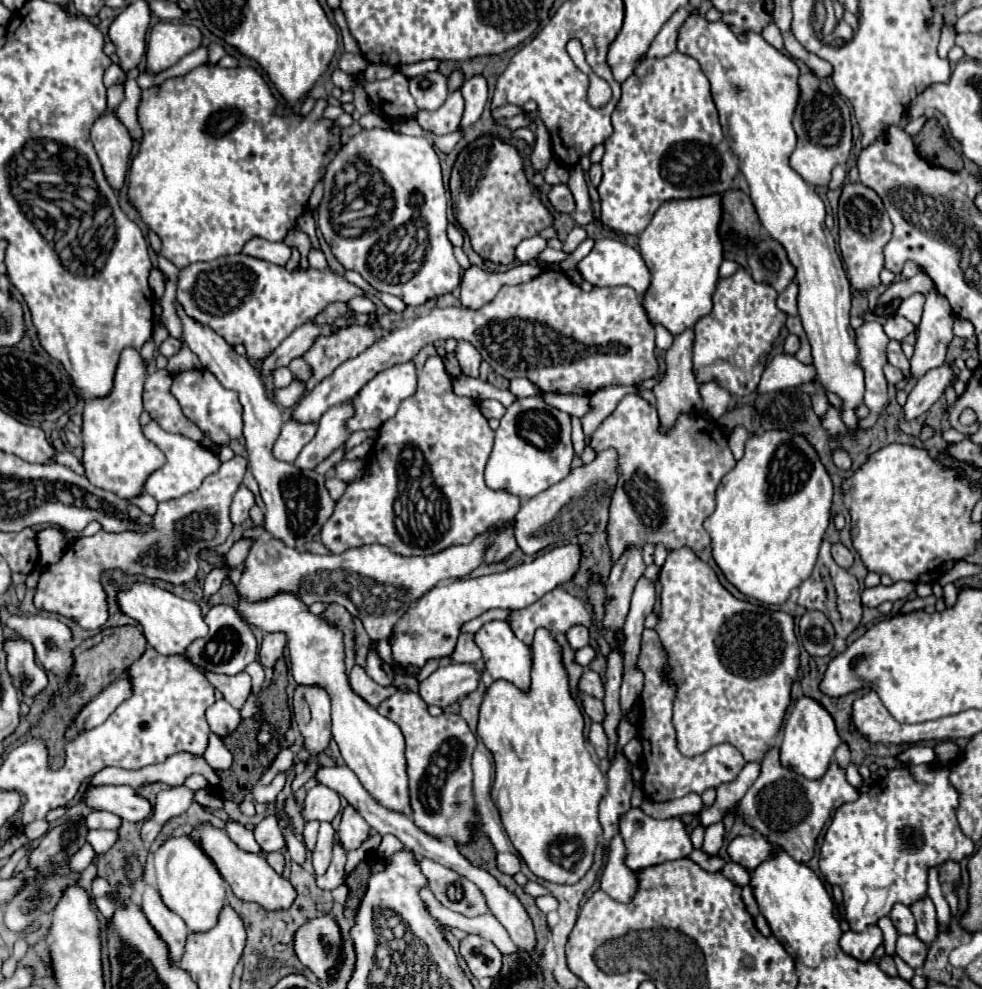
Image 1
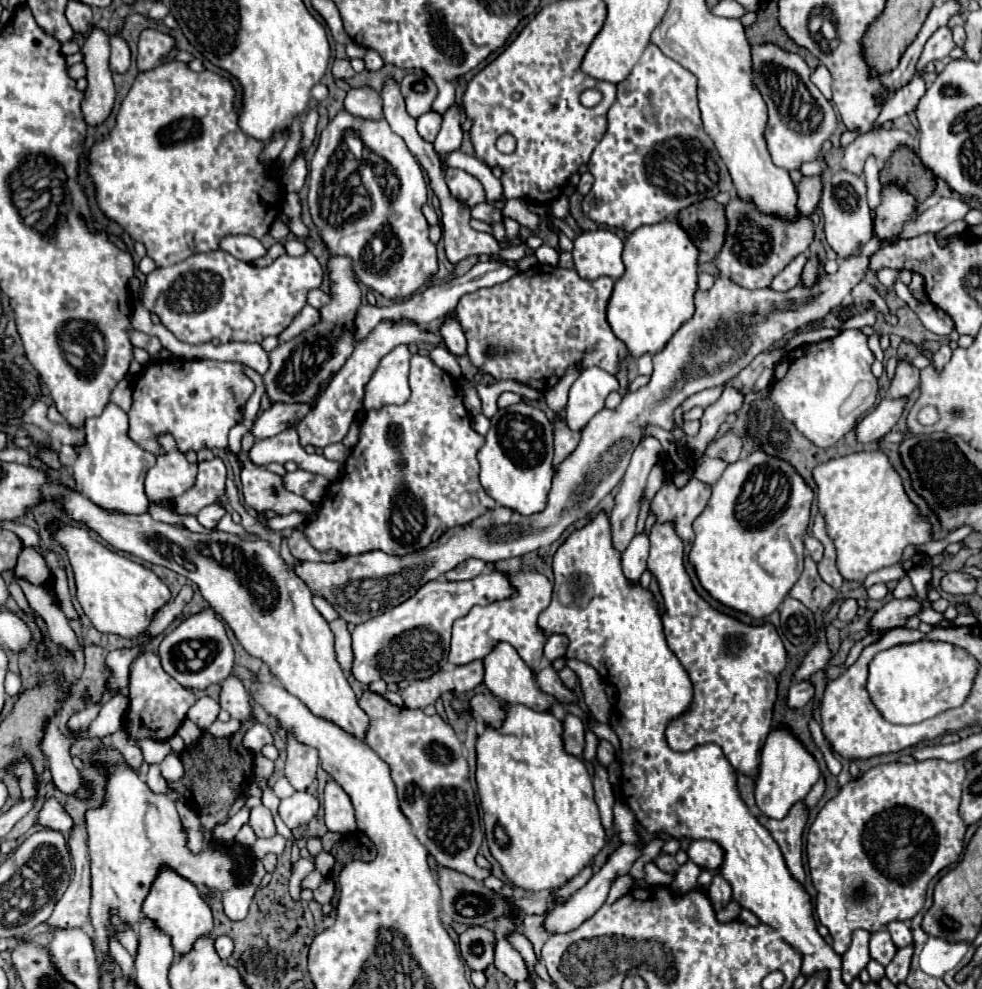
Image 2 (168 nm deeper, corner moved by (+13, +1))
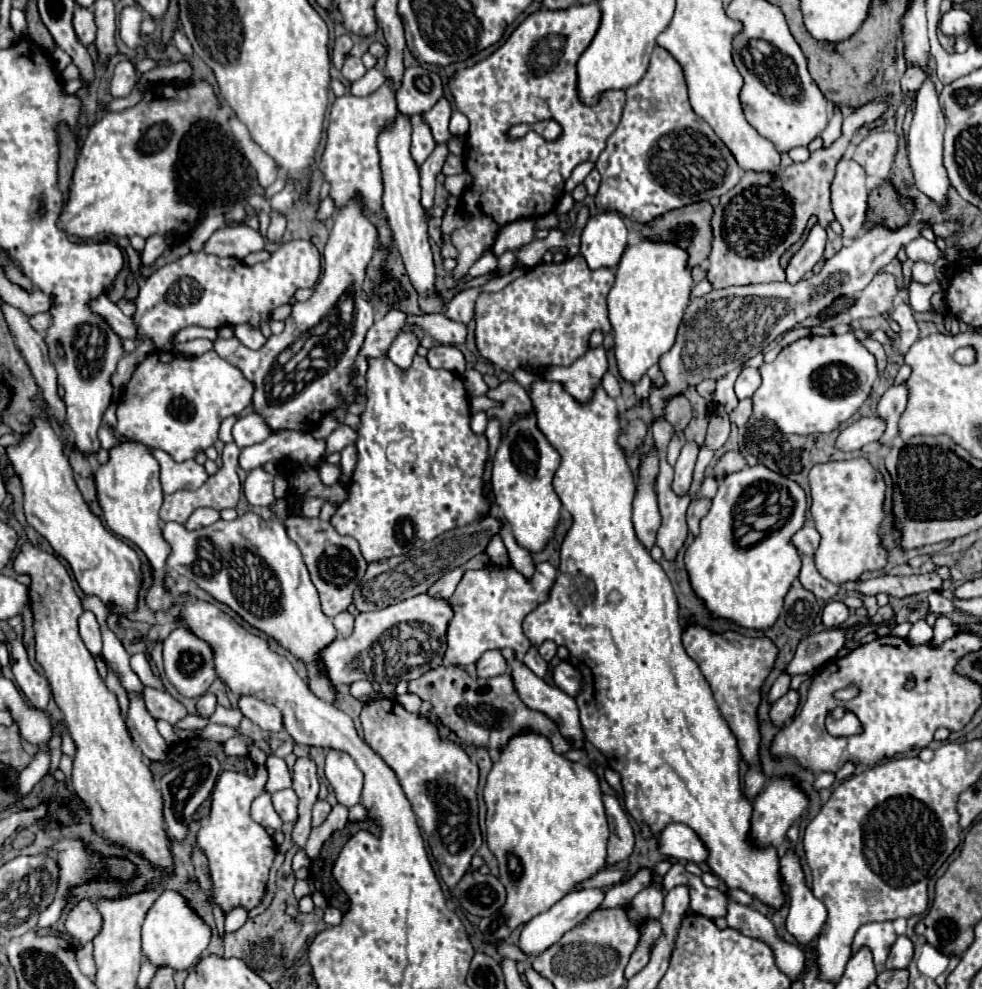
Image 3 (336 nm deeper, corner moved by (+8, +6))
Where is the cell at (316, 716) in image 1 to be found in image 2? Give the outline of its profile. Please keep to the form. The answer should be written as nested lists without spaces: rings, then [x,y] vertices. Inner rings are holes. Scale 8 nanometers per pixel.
[[[287,734],[287,762],[285,776],[293,784],[295,790],[307,790],[307,786],[315,780],[315,772],[319,766],[319,752],[311,746],[305,746],[295,738],[295,734]]]

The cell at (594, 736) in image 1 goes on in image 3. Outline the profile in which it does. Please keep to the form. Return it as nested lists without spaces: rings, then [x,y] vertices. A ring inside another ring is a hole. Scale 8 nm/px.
[[[440,665],[424,673],[420,679],[410,681],[408,693],[414,693],[422,701],[428,701],[432,705],[430,707],[432,721],[448,727],[466,745],[502,751],[514,735],[518,735],[520,731],[532,731],[548,737],[556,753],[566,753],[570,749],[570,741],[566,741],[560,735],[558,727],[548,717],[544,717],[538,711],[532,711],[520,701],[510,673],[490,679],[480,679],[480,677],[470,677],[460,667]]]

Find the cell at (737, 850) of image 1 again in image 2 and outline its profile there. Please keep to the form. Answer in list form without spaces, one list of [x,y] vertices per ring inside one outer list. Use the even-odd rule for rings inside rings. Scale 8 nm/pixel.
[[[695,840],[687,848],[687,854],[689,854],[689,858],[697,866],[715,872],[723,864],[723,854],[725,852],[723,852],[723,848],[717,842],[711,842],[711,840]]]

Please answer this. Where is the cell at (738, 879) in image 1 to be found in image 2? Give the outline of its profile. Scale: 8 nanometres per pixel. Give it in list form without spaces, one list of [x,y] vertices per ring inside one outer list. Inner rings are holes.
[[[717,874],[717,876],[713,876],[713,882],[711,882],[707,894],[709,894],[713,906],[719,910],[719,908],[723,908],[731,900],[731,886],[729,886],[729,882],[721,874]]]

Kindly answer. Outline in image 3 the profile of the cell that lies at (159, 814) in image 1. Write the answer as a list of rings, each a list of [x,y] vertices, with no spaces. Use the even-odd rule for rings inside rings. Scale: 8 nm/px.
[[[128,693],[128,713],[126,713],[126,727],[134,743],[140,747],[142,755],[154,761],[164,761],[166,757],[166,741],[156,729],[156,719],[148,713],[144,705],[144,695],[142,693]]]

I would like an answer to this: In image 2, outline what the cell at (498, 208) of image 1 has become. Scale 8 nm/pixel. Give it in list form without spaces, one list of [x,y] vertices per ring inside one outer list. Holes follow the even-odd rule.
[[[449,168],[445,174],[445,182],[449,186],[449,192],[453,198],[465,202],[469,208],[485,202],[485,190],[481,182],[459,168]]]

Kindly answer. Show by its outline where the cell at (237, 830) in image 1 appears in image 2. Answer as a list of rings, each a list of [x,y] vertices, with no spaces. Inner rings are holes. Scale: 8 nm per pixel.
[[[245,824],[245,826],[241,828],[241,832],[237,834],[237,838],[235,838],[235,842],[237,842],[237,844],[241,844],[241,846],[247,846],[247,848],[249,848],[249,846],[251,846],[255,840],[257,840],[257,838],[255,838],[253,830],[249,828],[249,824]]]

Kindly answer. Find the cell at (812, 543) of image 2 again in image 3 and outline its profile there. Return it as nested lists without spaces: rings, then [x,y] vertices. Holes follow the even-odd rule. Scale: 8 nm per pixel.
[[[804,525],[804,527],[790,539],[790,543],[796,547],[796,551],[798,551],[800,555],[804,555],[804,553],[812,555],[812,553],[816,551],[816,545],[820,543],[820,535],[816,533],[816,529],[814,529],[812,525]]]

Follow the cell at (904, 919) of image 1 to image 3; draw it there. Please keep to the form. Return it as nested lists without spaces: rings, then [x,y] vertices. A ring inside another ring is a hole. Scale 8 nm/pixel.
[[[904,935],[898,937],[896,943],[892,945],[892,951],[890,951],[888,959],[886,959],[884,969],[906,969],[908,963],[912,961],[912,953],[914,953],[914,949],[912,949],[910,939],[904,937]]]

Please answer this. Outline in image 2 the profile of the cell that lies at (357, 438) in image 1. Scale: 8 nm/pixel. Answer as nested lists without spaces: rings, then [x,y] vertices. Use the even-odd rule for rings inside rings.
[[[341,442],[337,444],[329,444],[323,448],[323,456],[327,460],[337,460],[337,462],[345,462],[347,460],[347,454],[349,454],[349,448],[345,448]]]

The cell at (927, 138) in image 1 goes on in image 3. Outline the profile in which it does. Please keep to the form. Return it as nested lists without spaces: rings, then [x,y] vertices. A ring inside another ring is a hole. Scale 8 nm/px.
[[[882,185],[868,195],[866,225],[884,225],[890,231],[898,231],[908,223],[910,217],[904,217],[904,211],[912,213],[912,203],[902,199],[892,185]]]

